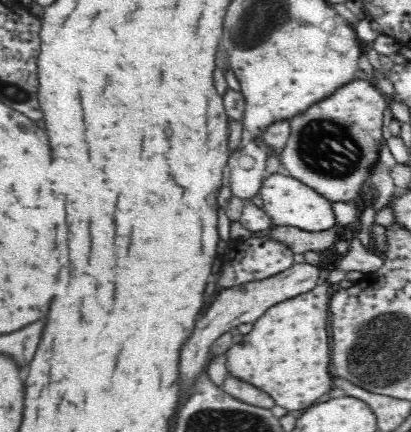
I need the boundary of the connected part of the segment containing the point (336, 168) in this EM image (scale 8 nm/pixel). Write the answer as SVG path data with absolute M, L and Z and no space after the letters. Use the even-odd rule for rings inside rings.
M356 79L340 87L332 97L318 101L302 115L290 119L292 135L280 151L281 170L309 185L330 202L350 203L364 189L376 163L382 145L382 113L386 100L368 80ZM298 149L338 149L316 163L312 157L300 157ZM300 157L300 159L298 159Z

